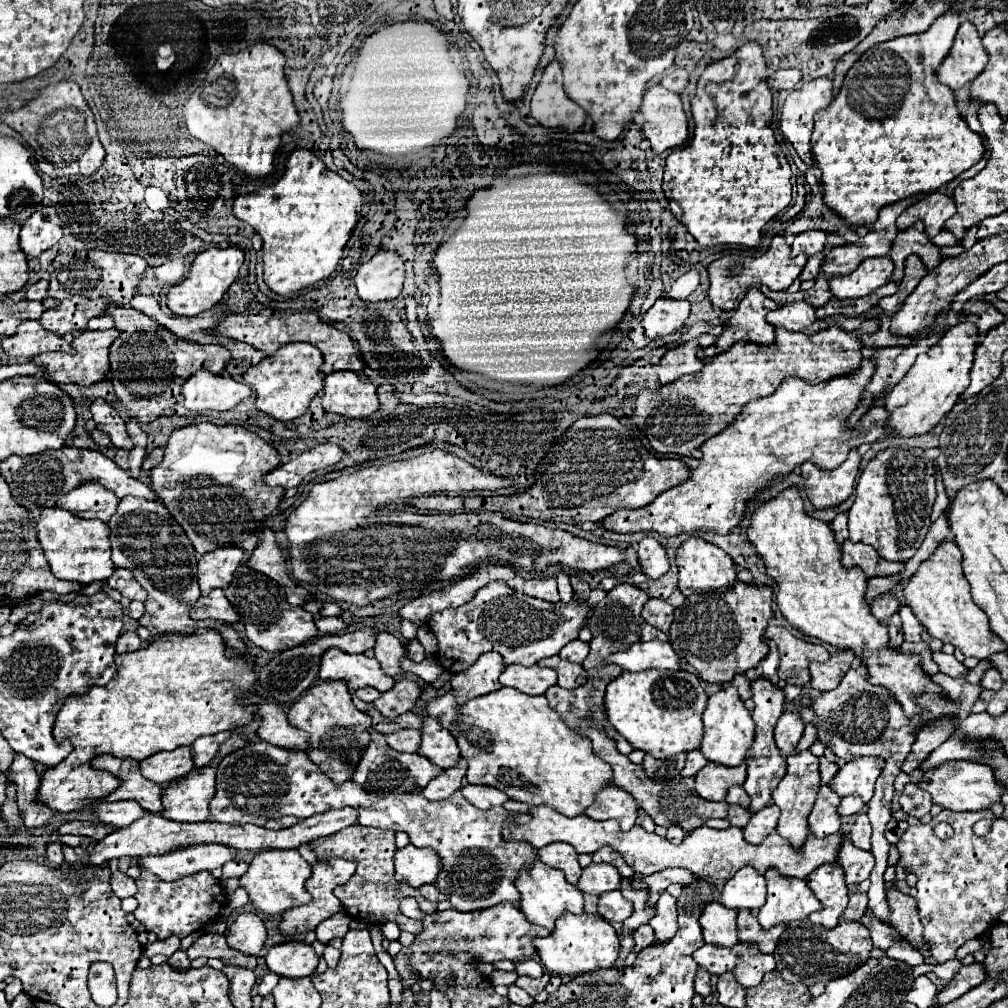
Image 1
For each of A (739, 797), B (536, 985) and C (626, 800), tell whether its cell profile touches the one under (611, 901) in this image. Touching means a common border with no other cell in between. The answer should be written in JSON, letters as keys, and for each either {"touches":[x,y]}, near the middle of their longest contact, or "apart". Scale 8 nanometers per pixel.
{"A":"apart","B":"apart","C":"apart"}

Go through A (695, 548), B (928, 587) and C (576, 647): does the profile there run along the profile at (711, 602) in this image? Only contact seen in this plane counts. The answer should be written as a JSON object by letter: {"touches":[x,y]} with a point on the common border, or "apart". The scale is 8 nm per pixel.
{"A":{"touches":[713,591]},"B":"apart","C":"apart"}

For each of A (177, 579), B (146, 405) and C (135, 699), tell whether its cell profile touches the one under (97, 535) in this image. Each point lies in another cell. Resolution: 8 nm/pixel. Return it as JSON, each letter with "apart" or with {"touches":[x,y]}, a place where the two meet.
{"A":{"touches":[110,546]},"B":"apart","C":"apart"}

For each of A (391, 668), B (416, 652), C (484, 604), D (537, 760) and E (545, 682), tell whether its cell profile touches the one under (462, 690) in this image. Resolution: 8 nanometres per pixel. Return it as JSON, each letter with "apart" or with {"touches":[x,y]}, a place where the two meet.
{"A":"apart","B":"apart","C":{"touches":[478,657]},"D":{"touches":[472,697]},"E":{"touches":[499,676]}}

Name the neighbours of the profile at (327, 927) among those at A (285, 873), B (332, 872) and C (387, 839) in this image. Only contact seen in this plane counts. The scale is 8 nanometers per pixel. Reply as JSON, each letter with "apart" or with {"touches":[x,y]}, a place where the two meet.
{"A":"apart","B":{"touches":[326,919]},"C":{"touches":[347,914]}}

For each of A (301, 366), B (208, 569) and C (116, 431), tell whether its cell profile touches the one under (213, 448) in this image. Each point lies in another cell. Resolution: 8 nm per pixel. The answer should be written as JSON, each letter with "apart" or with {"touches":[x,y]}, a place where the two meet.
{"A":"apart","B":{"touches":[223,545]},"C":"apart"}

